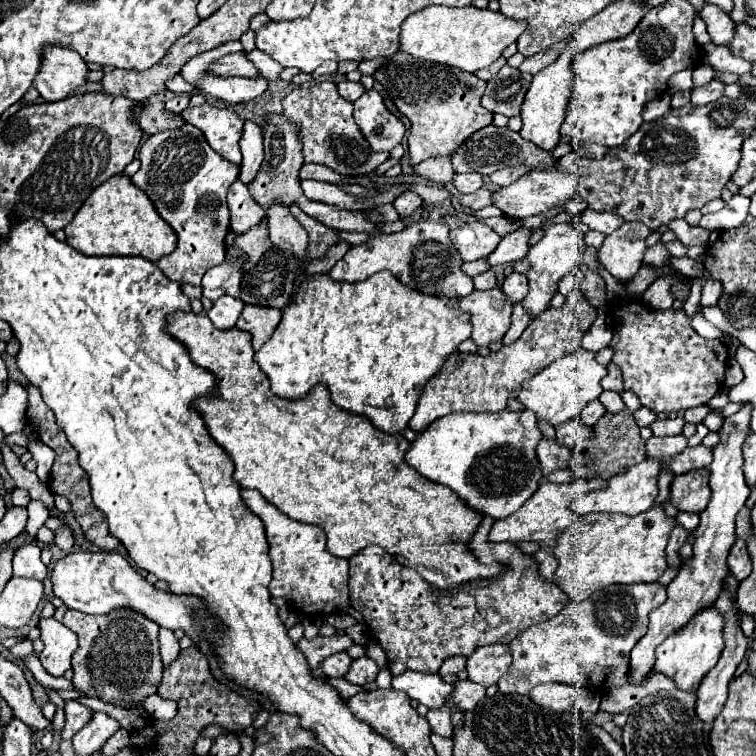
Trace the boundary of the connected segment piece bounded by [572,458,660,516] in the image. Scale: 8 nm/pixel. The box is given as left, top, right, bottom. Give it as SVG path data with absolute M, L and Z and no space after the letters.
M646 458L644 462L630 466L624 474L614 476L606 484L606 488L594 490L594 492L574 500L572 512L576 512L576 516L584 516L584 514L590 514L590 512L618 512L618 514L634 516L634 514L646 512L652 506L652 502L658 494L658 474L660 474L660 462L654 460L654 458Z

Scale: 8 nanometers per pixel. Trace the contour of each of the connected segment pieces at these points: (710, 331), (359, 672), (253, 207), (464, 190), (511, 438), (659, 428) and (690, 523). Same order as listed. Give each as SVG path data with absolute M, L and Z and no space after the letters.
M694 314L694 318L692 318L692 328L694 328L700 336L704 336L704 338L708 338L708 340L718 340L718 342L724 342L722 332L720 332L716 326L712 326L710 322L706 322L702 314Z
M362 656L362 658L356 658L352 660L350 664L350 670L346 672L346 680L352 682L352 684L366 684L366 682L372 682L376 680L376 674L378 674L378 664L374 660L370 660L368 656Z
M236 180L228 190L228 210L230 210L230 230L240 236L262 222L264 210L256 204L248 192L248 188Z
M472 172L472 174L454 174L452 184L456 186L456 190L460 194L470 194L470 192L476 192L482 186L482 176L476 174L476 172Z
M528 410L452 412L416 434L406 450L406 464L426 480L452 488L472 510L498 520L516 512L540 486L544 476L536 458L540 438L536 414Z
M668 416L668 418L660 418L654 424L650 424L654 436L682 434L682 426L684 426L684 418L682 416Z
M678 512L676 518L678 522L689 532L695 530L700 522L699 514L692 512Z

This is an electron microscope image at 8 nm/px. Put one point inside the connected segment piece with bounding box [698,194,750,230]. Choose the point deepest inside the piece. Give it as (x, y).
(734, 213)

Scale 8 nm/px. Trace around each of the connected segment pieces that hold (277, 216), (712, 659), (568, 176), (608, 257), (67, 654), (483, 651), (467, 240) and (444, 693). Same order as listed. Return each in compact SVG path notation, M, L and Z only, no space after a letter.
M272 204L266 212L270 240L274 246L280 246L282 250L294 252L300 260L306 258L306 246L308 246L308 234L302 228L302 224L290 214L288 208L282 204Z
M704 608L704 612L698 612L680 632L670 636L666 642L662 642L656 648L654 670L672 678L676 682L678 690L696 692L702 678L716 666L720 652L724 648L722 624L724 624L724 618L716 608Z
M562 168L532 170L526 176L522 176L520 180L516 180L514 184L492 192L492 204L498 206L504 216L508 216L512 220L524 220L528 216L542 214L556 204L564 204L564 202L572 200L576 190L578 190L578 178L568 170L562 170Z
M636 220L624 222L616 232L606 236L598 258L604 270L608 270L620 284L630 282L638 274L646 252L644 240L648 234L650 230Z
M54 618L40 620L38 628L44 642L44 650L40 654L44 670L52 676L64 676L64 672L70 668L70 658L78 648L78 636L74 636L70 628L66 628L62 622L56 622Z
M496 642L492 646L476 648L466 660L466 670L470 680L482 686L490 686L496 684L506 674L510 664L512 664L510 646Z
M470 222L462 228L454 228L450 238L464 262L486 258L500 242L500 236L482 222Z
M406 670L400 676L394 676L392 688L406 692L410 698L428 708L444 706L452 692L452 686L446 684L440 674L422 674L414 670Z

